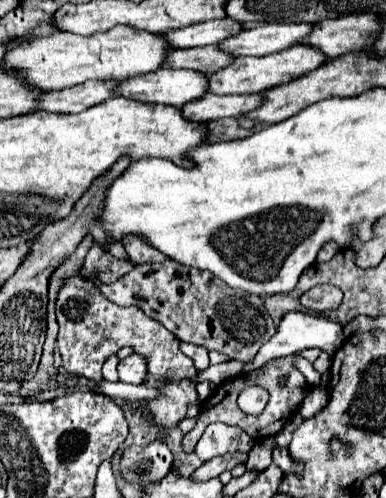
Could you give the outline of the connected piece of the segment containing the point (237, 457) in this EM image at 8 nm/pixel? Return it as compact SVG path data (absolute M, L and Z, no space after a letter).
M230 454L230 456L218 456L210 462L204 462L190 478L196 482L204 482L210 478L220 476L224 470L232 470L238 462L246 462L246 454Z

